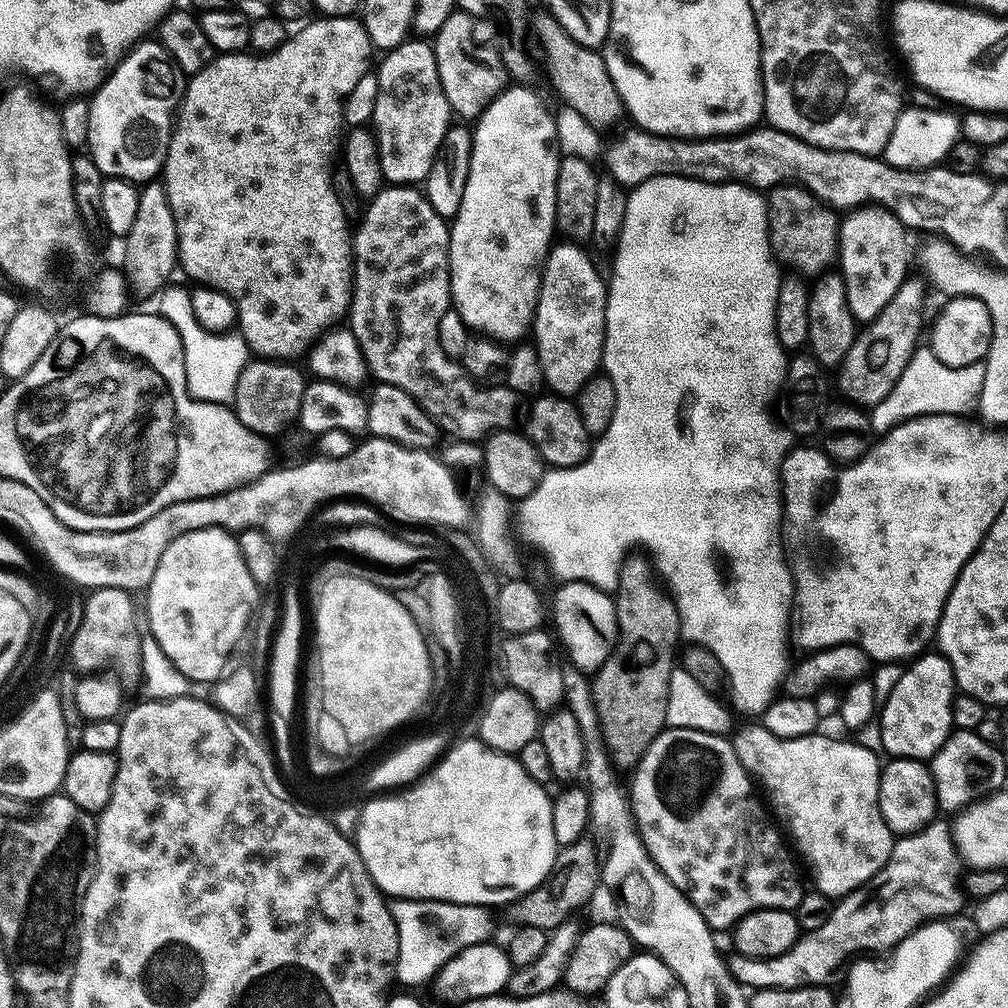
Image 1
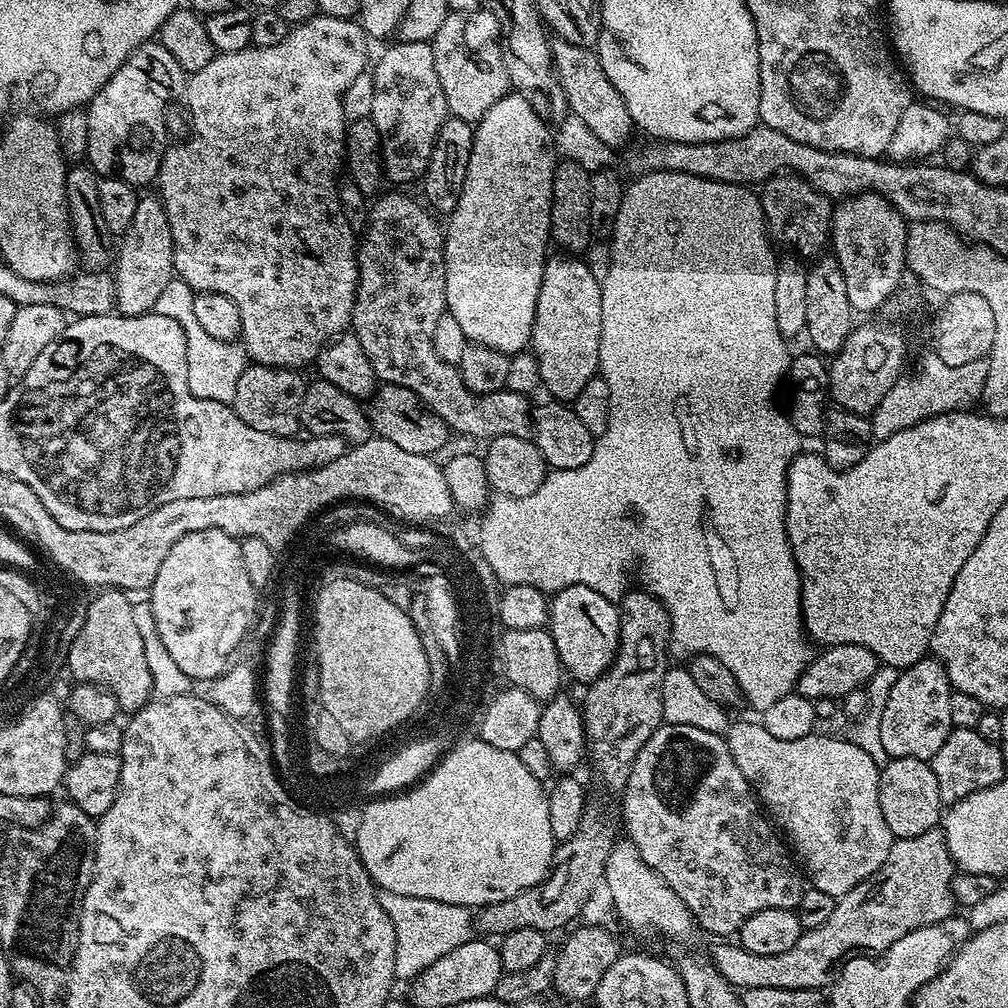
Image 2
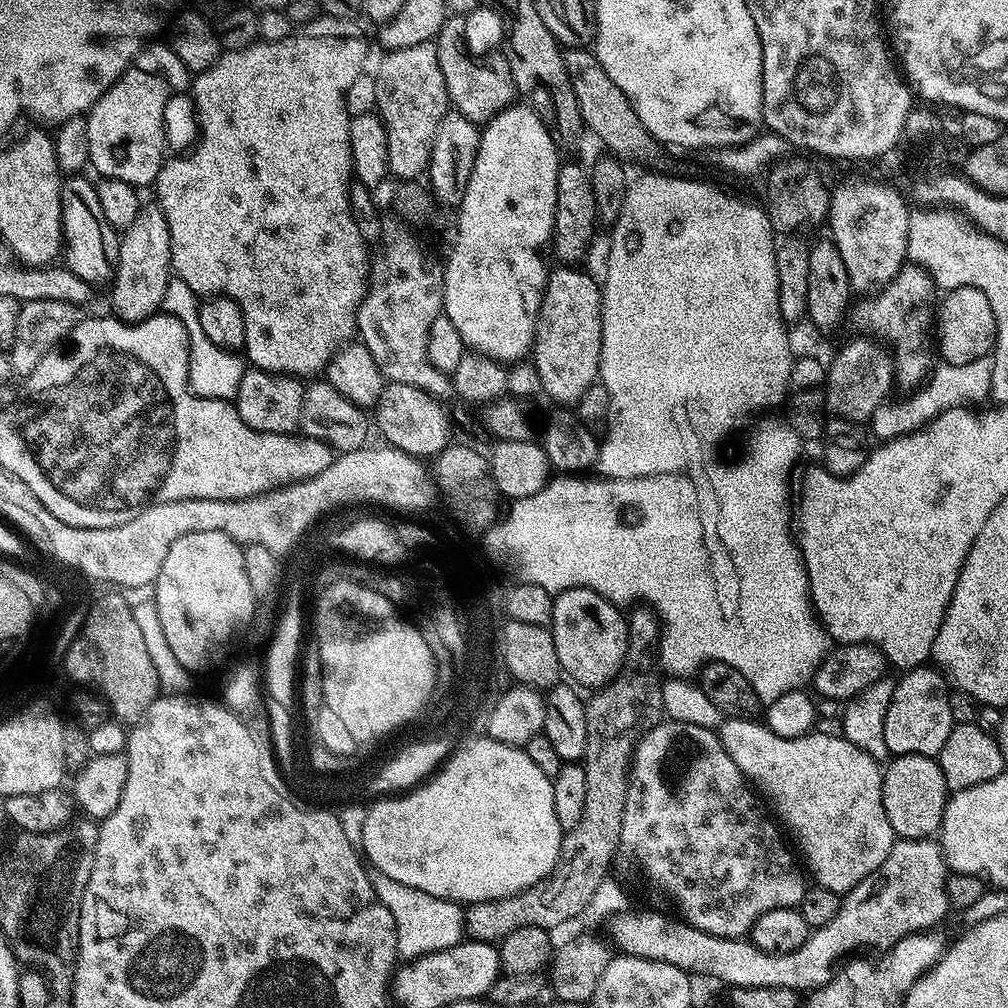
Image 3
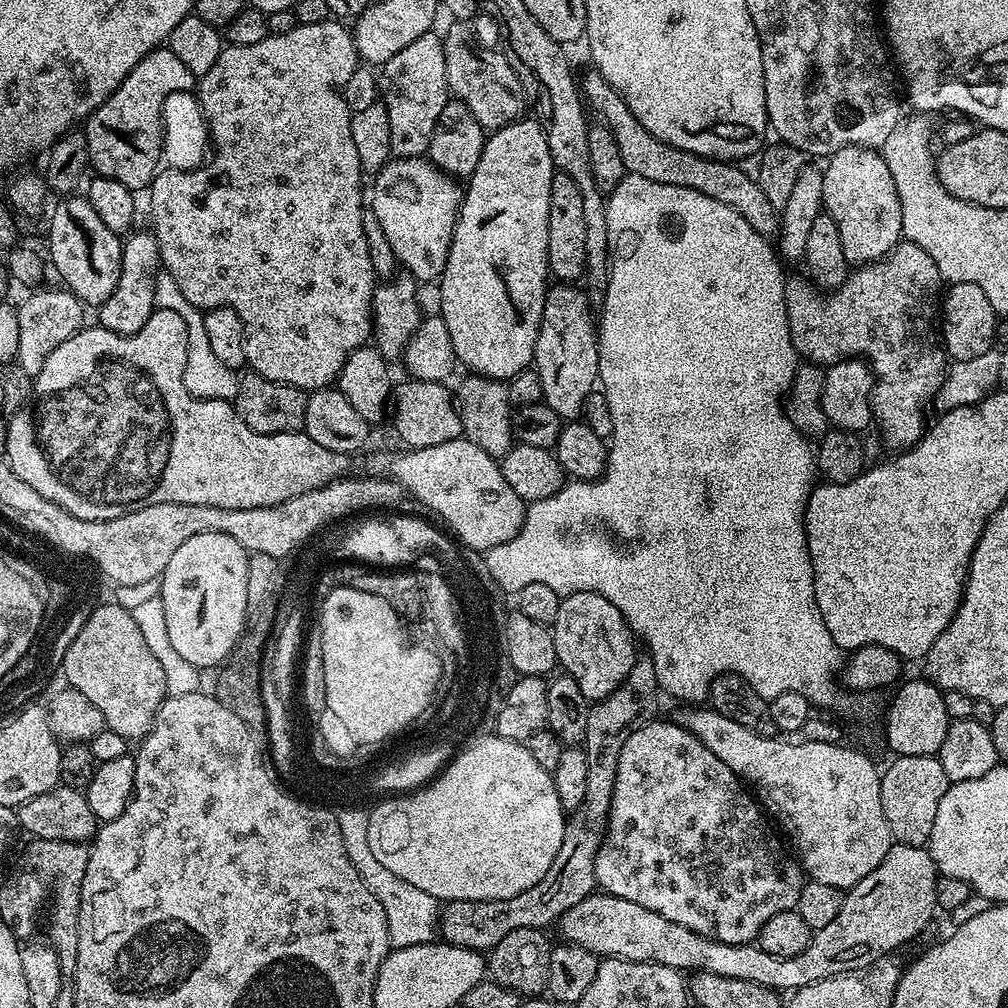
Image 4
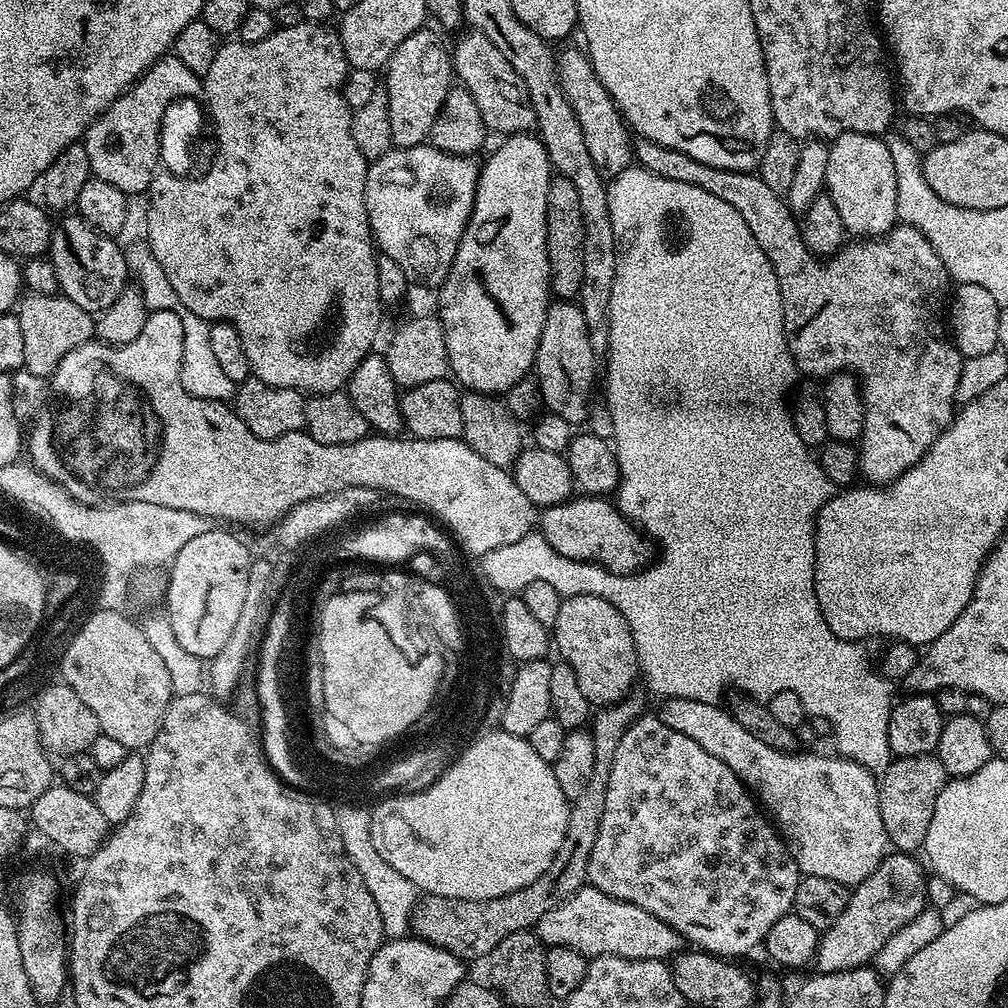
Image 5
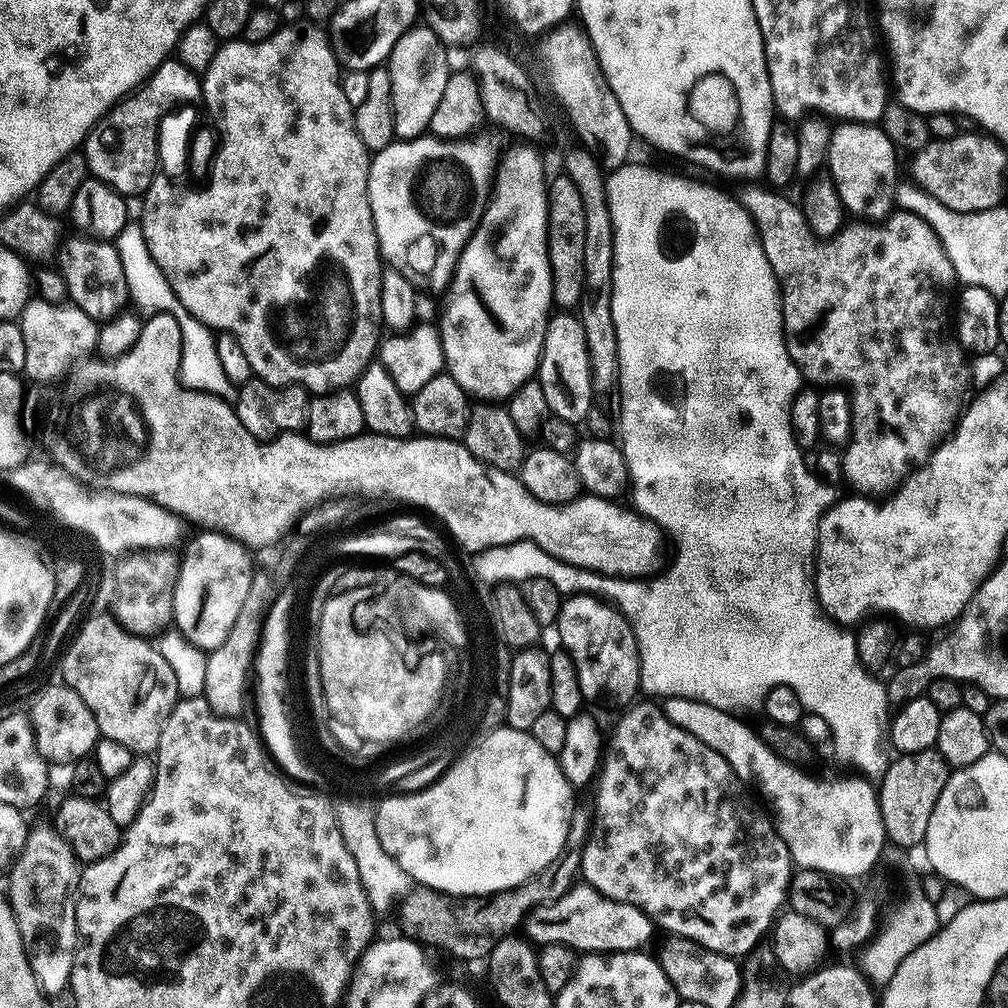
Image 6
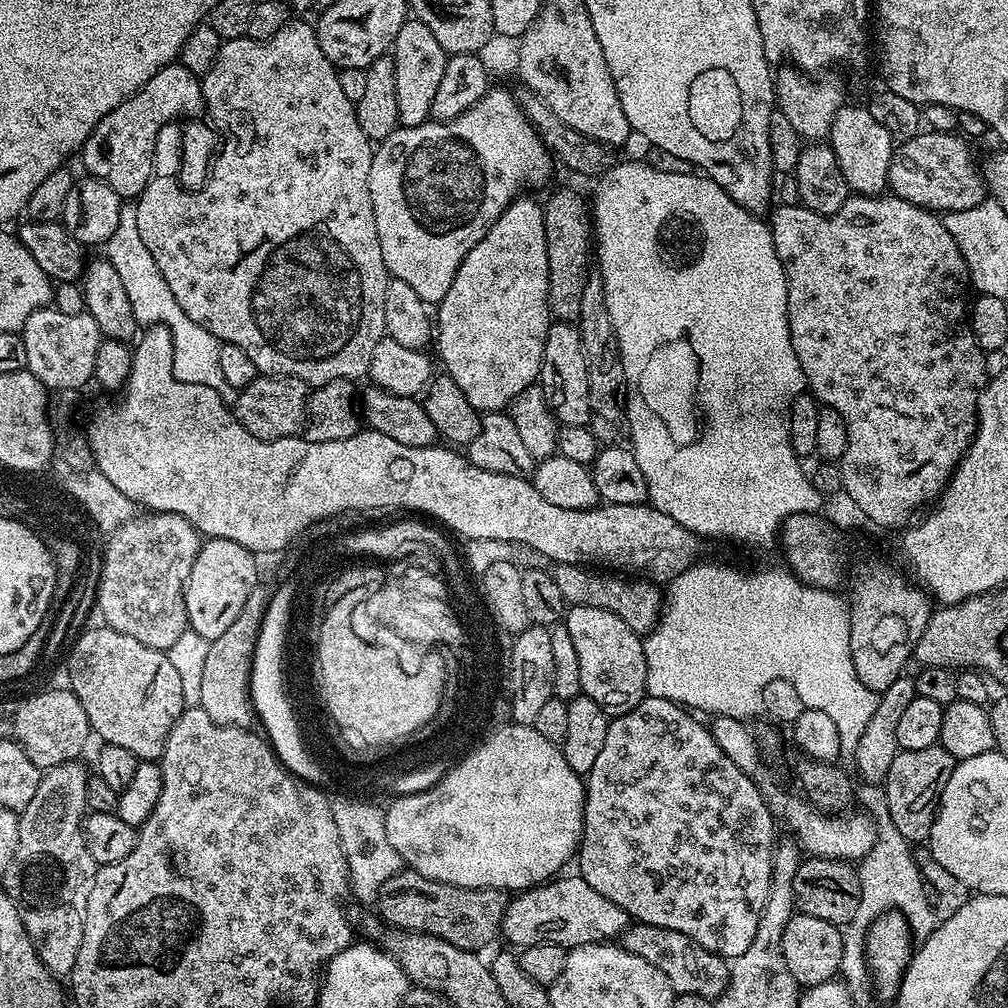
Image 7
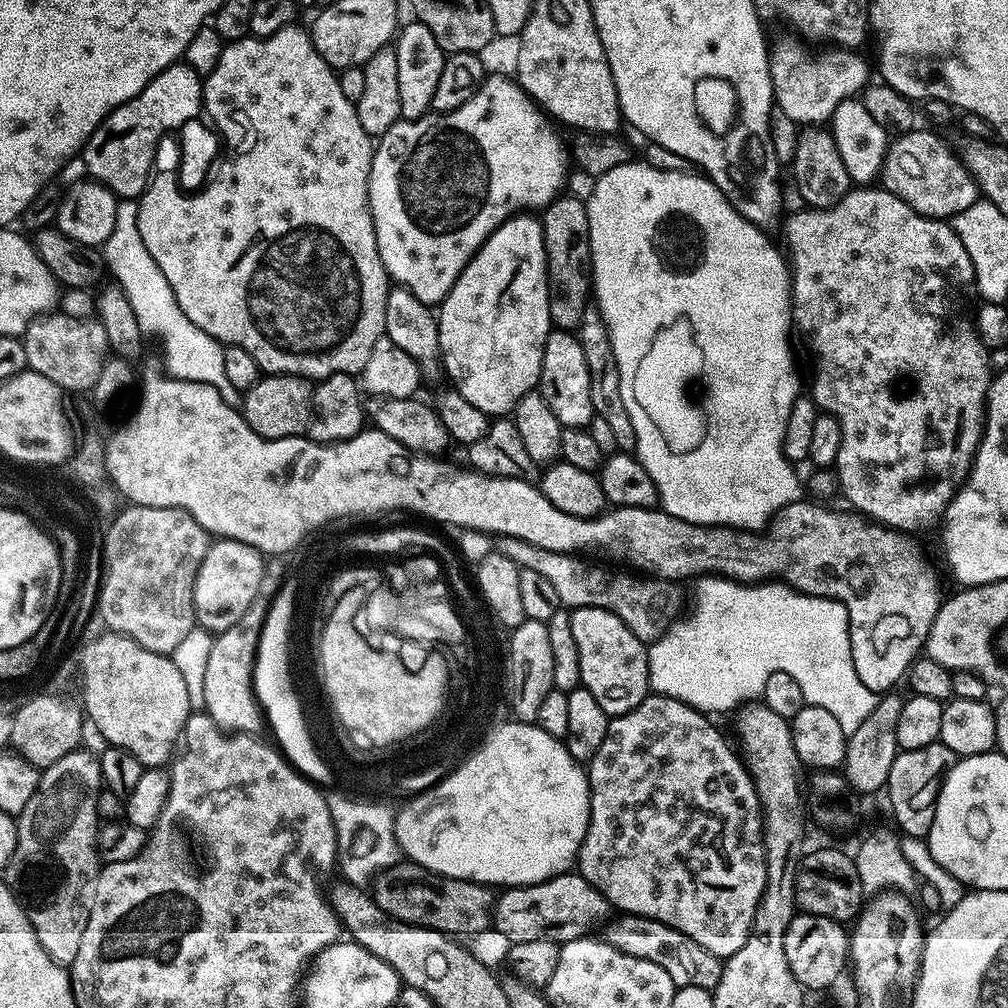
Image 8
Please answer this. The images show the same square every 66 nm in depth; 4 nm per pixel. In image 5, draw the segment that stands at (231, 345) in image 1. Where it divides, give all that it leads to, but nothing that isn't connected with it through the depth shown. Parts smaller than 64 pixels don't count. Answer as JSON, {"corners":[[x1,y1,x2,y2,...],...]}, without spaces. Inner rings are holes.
{"corners":[[140,238,140,240,130,241,129,244,125,243,123,251,129,273,140,279,138,287,149,313,178,314,178,322,182,322,182,334,184,335,184,349,180,363,182,386,191,396,197,396,203,400,235,401,238,386,234,382,230,382,229,376,221,370,216,361,210,346,209,321,198,318,198,314,194,314,190,310,186,310,186,306,182,306,182,298,178,298,178,294,174,294,174,286,170,286,170,278,166,278,166,270,162,270,162,266,158,266,158,258,154,258,147,239]]}

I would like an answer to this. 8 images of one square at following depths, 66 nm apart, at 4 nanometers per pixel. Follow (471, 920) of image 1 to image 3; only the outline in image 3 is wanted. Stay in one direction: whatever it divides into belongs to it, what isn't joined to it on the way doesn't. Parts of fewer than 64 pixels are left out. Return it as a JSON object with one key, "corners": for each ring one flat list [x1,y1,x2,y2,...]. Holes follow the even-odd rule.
{"corners":[[375,870,369,871,368,877,374,886,374,894,378,894,382,906,386,906,394,918,396,950,405,961,453,948,465,939,464,908,457,901,426,894,426,890,414,890,414,886,402,886,402,882,394,882,394,878]]}

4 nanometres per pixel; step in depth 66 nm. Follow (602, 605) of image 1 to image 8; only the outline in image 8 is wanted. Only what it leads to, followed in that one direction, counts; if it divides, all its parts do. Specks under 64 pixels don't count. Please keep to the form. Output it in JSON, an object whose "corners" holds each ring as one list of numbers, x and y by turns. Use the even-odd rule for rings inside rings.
{"corners":[[596,608,571,609,570,630,578,642,580,683,590,690,609,718,621,716,638,706,649,695,648,649,646,644,631,633,621,618,609,610]]}

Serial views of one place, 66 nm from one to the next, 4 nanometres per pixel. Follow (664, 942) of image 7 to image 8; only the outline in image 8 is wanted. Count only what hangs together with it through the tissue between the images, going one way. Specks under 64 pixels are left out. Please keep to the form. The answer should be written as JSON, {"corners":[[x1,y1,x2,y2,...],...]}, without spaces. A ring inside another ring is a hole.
{"corners":[[616,914,616,917,613,915,604,925,606,926,602,932,602,939,610,946,614,946,614,950,622,950,622,954,630,954,634,958,646,958,646,962,662,966,662,970,670,974,677,988,698,986,711,990,718,986,722,967,721,957,698,946,694,938,645,916]]}

